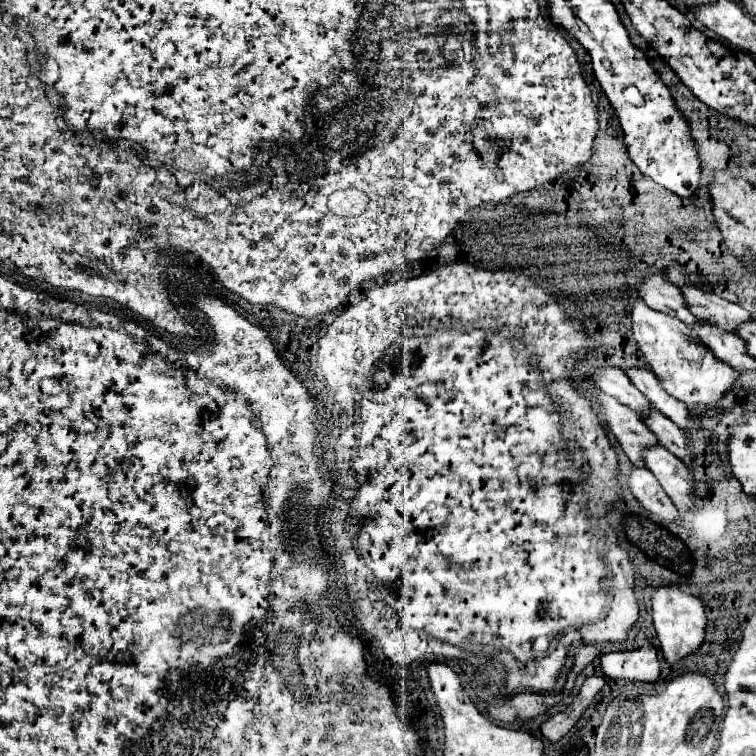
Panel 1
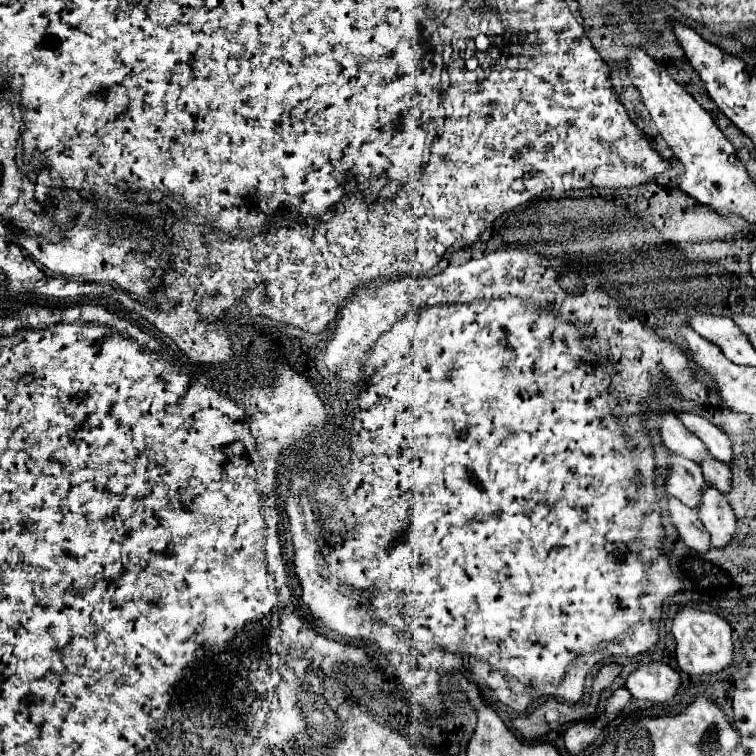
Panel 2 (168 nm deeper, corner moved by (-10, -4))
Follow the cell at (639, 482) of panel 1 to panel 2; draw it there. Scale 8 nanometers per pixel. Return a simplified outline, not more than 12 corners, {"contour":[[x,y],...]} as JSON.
{"contour":[[676,497],[668,499],[682,541],[706,553],[710,537],[698,513]]}

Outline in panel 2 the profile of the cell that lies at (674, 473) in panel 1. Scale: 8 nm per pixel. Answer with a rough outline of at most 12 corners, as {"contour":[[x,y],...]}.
{"contour":[[704,489],[698,515],[712,547],[726,547],[736,515],[720,491]]}

